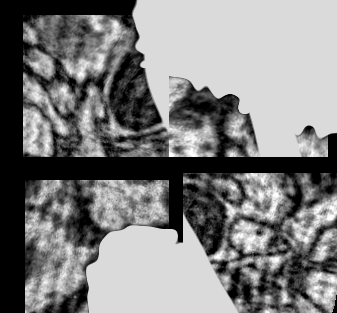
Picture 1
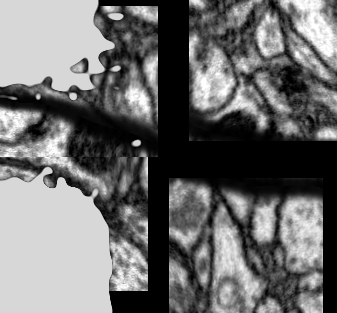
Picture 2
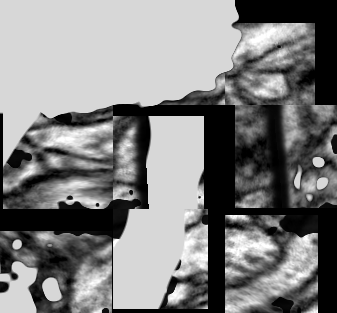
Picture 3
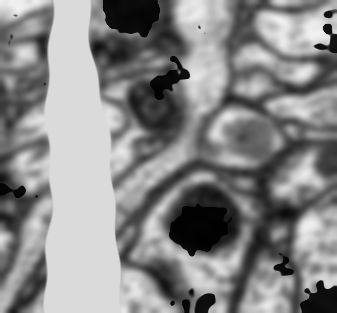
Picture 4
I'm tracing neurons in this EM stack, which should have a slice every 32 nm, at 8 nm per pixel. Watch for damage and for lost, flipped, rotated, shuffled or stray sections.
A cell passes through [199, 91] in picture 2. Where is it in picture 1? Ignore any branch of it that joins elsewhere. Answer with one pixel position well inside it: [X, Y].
[246, 237]

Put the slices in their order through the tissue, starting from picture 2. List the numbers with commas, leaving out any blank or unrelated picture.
2, 3, 4, 1

